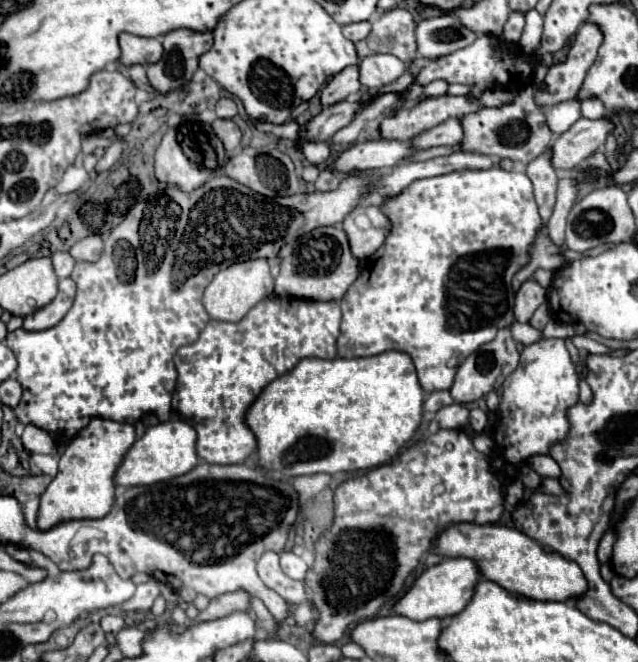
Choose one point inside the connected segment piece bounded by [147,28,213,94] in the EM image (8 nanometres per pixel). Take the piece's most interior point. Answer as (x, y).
(181, 48)

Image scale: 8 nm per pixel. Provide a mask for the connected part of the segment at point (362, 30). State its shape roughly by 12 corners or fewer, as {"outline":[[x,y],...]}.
{"outline":[[371,22],[343,26],[345,38],[363,40],[371,30]]}

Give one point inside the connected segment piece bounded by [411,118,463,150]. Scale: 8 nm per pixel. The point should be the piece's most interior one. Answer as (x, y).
(449, 132)

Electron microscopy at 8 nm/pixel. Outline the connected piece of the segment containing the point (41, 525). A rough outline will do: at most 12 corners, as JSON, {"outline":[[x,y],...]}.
{"outline":[[93,418],[63,450],[37,530],[103,518],[135,428]]}

